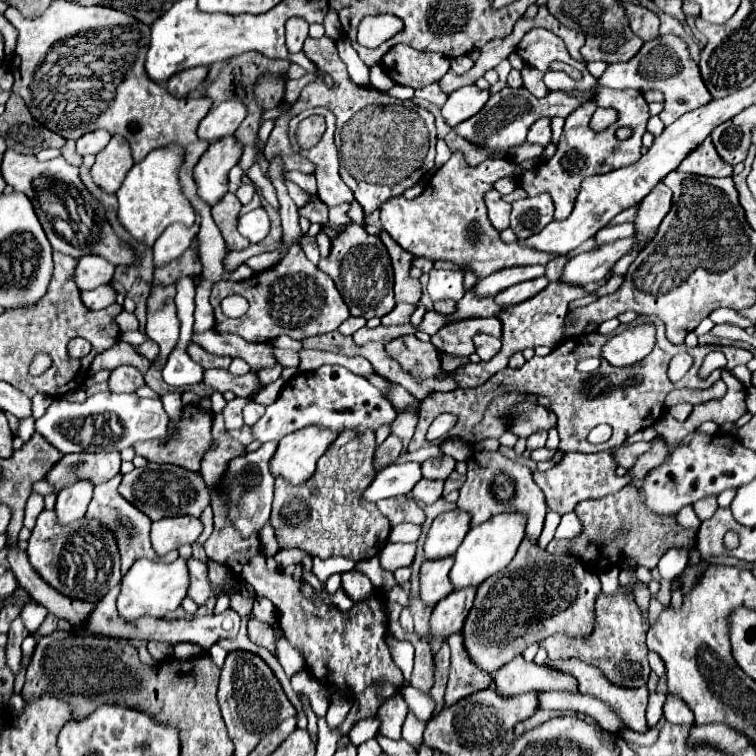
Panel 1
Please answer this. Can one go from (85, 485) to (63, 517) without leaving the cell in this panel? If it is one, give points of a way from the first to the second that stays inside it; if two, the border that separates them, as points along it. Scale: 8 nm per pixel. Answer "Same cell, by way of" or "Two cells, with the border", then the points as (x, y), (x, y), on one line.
Same cell, by way of (80, 503)

